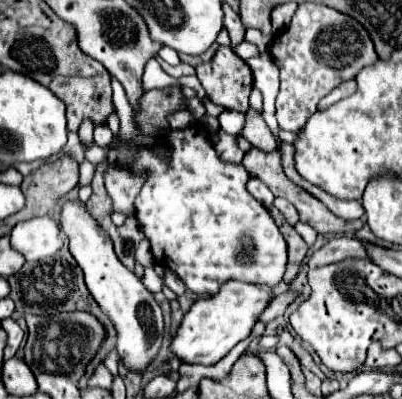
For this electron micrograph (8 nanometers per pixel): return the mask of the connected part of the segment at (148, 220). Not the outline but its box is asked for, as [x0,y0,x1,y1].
[127,123,287,295]

